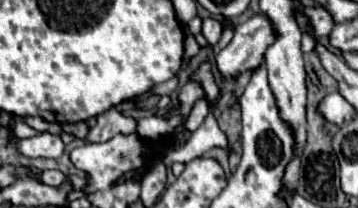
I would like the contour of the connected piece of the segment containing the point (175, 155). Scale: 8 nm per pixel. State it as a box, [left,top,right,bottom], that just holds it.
[162,113,228,165]

